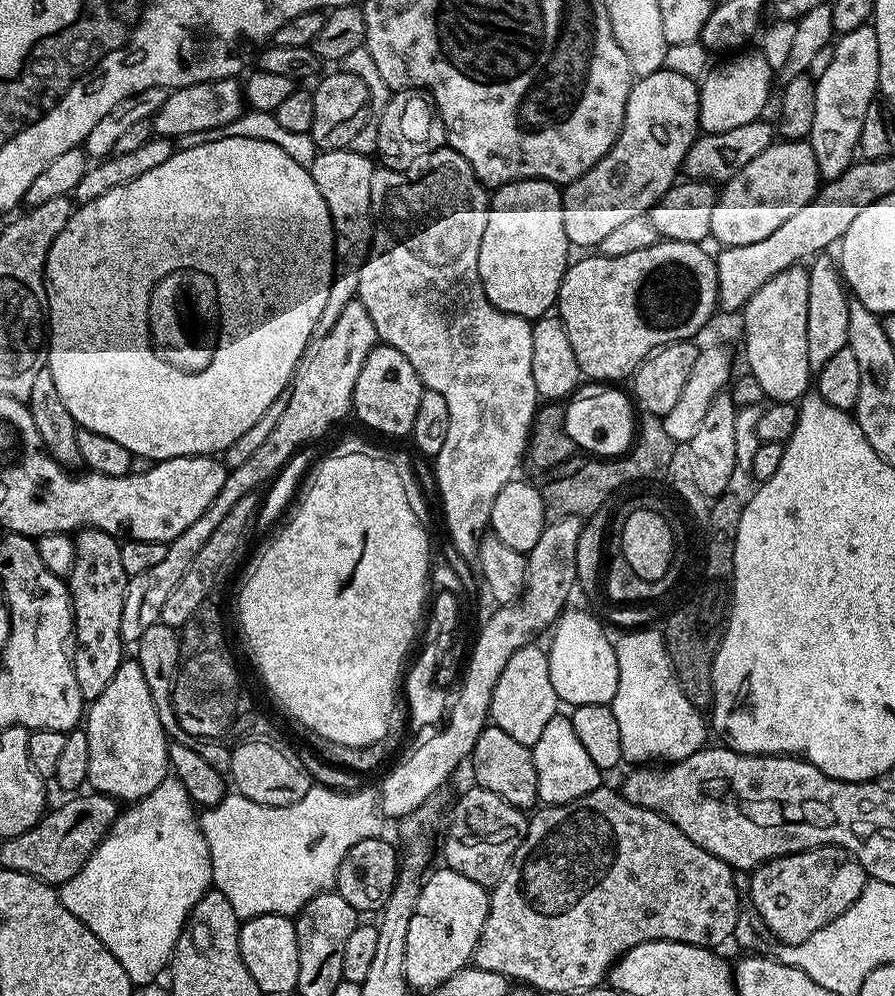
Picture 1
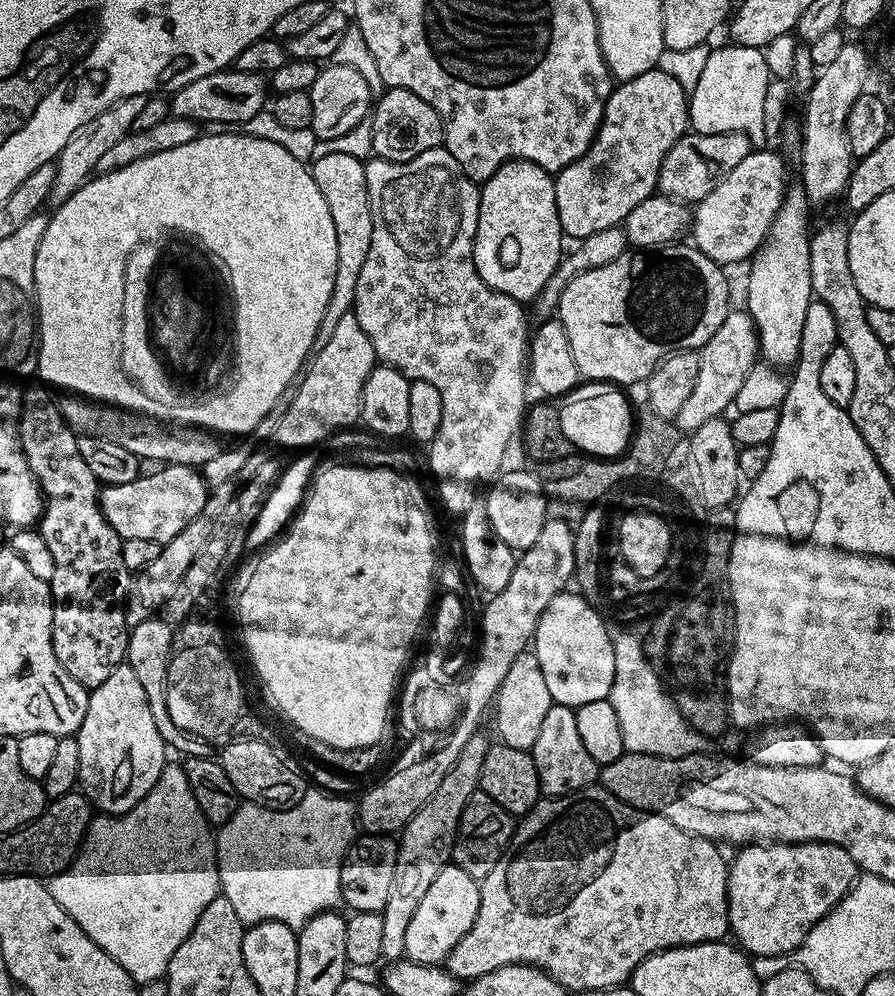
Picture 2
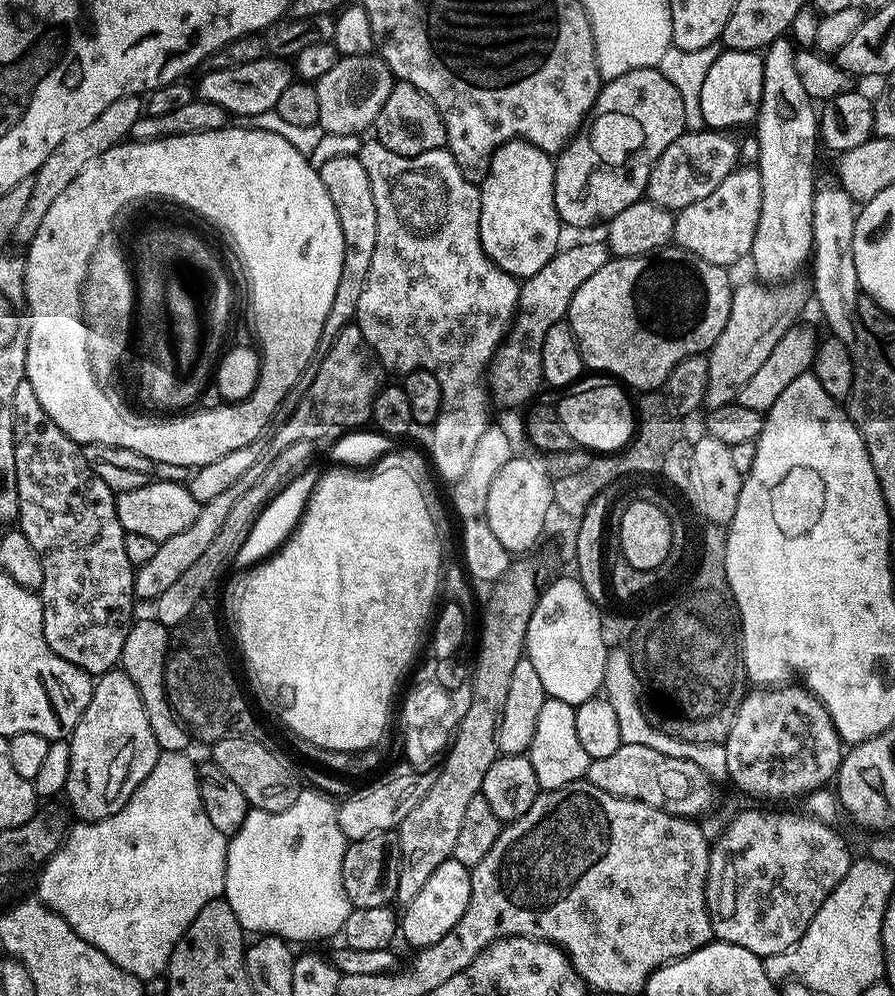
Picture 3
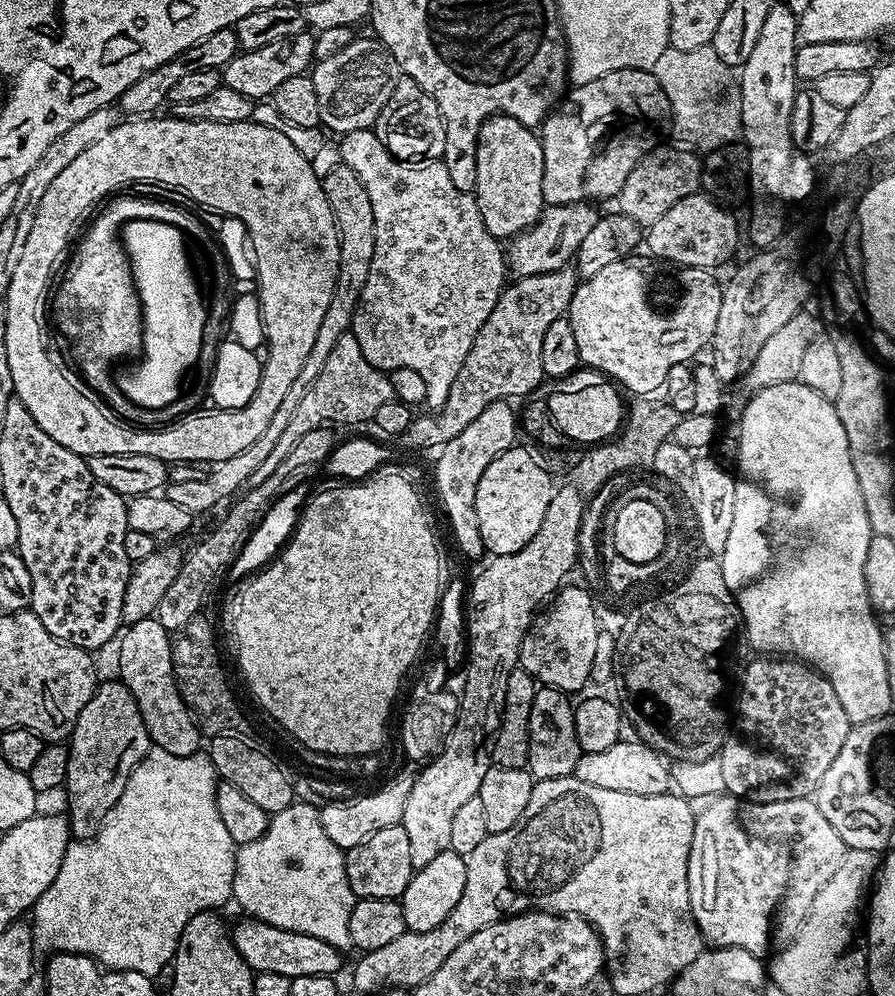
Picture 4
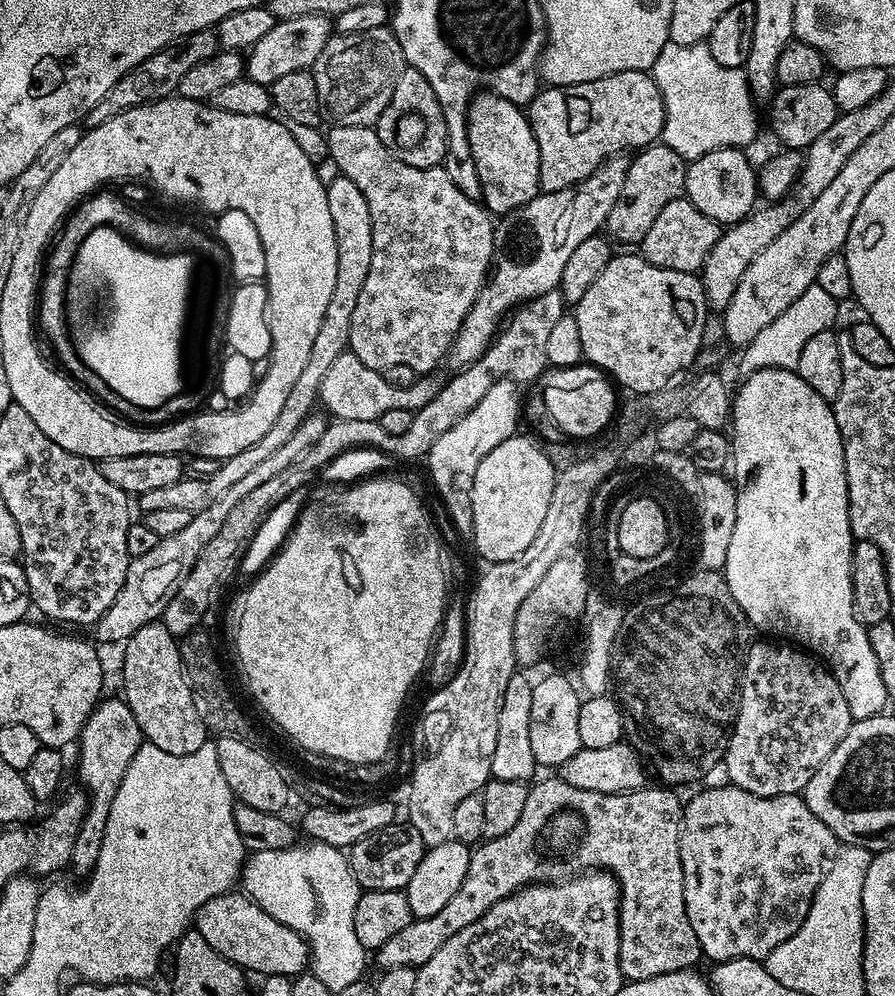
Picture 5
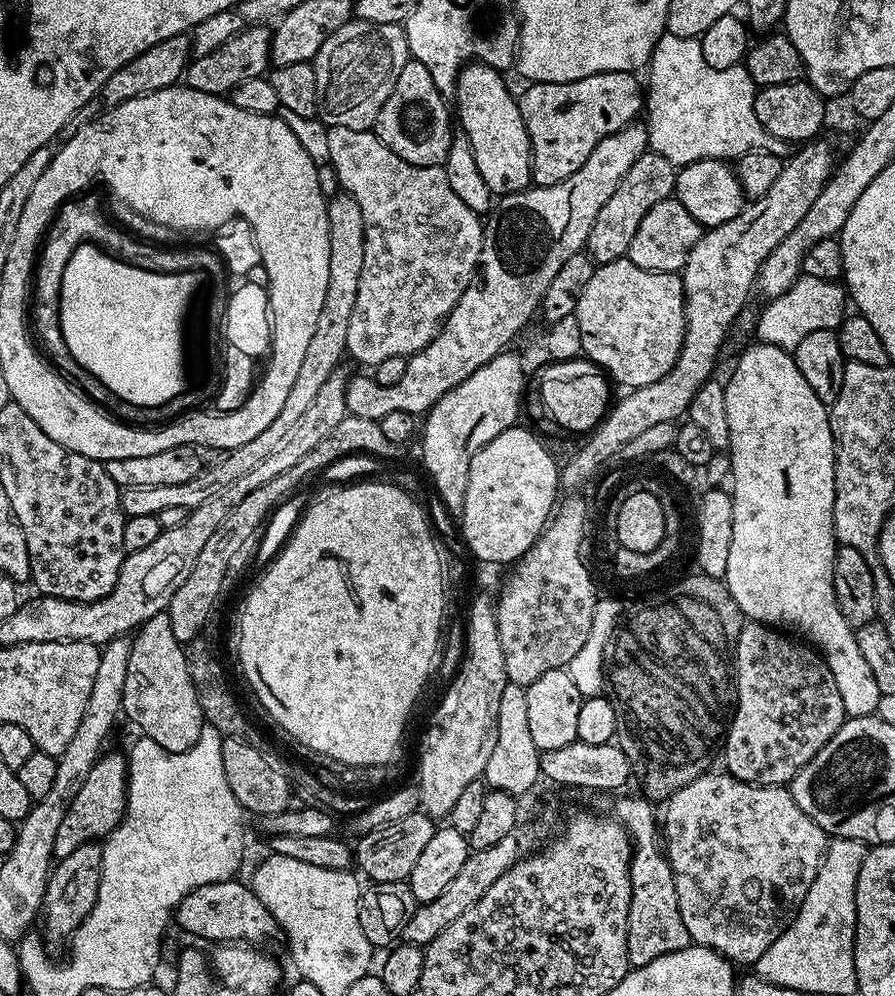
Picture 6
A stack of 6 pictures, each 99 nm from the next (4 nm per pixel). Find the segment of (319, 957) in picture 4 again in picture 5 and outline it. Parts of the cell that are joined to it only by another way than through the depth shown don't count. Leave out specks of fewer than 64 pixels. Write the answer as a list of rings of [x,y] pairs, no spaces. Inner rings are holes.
[[[240,890],[223,892],[210,902],[206,902],[196,911],[194,931],[202,934],[222,958],[234,962],[245,973],[257,972],[260,978],[266,976],[286,976],[295,978],[305,971],[310,964],[308,941],[299,932],[290,930],[278,918],[270,918],[262,906],[254,903]]]

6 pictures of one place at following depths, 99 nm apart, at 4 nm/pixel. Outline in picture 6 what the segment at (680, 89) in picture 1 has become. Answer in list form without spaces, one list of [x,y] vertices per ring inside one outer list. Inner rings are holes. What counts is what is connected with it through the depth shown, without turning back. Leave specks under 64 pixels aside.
[[[599,72],[586,78],[578,78],[574,82],[565,84],[533,84],[527,85],[524,93],[519,93],[518,103],[520,113],[526,122],[526,130],[532,147],[532,184],[538,188],[545,188],[551,184],[562,182],[590,158],[590,150],[602,142],[610,134],[622,130],[627,124],[633,123],[636,116],[641,115],[646,104],[646,96],[642,91],[642,84],[630,72]]]

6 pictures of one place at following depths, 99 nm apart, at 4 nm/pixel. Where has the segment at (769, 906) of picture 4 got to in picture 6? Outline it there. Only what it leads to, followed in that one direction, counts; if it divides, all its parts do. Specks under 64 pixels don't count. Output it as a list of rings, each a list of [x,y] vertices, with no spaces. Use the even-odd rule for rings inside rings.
[[[709,770],[704,775],[694,778],[682,790],[678,790],[666,801],[665,812],[662,812],[662,840],[666,845],[666,855],[672,873],[676,875],[676,889],[678,890],[678,910],[682,910],[682,922],[686,922],[686,930],[690,934],[692,943],[701,944],[703,948],[713,948],[715,952],[720,952],[733,965],[748,964],[755,965],[762,954],[774,943],[800,913],[802,902],[818,874],[818,870],[824,861],[824,855],[828,852],[830,837],[827,832],[818,826],[818,822],[811,820],[798,806],[798,802],[792,797],[791,791],[784,786],[773,786],[770,784],[747,784],[744,780],[739,780],[728,775],[727,771]]]

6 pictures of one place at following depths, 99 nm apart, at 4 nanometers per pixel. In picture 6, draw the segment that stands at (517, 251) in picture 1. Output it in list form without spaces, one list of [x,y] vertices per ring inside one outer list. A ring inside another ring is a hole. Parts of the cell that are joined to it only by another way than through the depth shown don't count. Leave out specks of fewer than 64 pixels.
[[[469,62],[456,79],[454,116],[459,131],[470,142],[478,174],[482,174],[493,197],[522,192],[532,184],[532,147],[517,97],[504,85],[499,71],[479,62]]]

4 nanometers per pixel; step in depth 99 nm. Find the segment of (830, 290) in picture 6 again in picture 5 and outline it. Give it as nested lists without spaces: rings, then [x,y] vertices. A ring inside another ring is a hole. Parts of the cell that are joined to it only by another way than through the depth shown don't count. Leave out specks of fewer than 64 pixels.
[[[814,283],[806,290],[802,290],[802,294],[798,294],[798,298],[794,298],[794,302],[790,302],[790,306],[786,306],[786,310],[782,310],[782,314],[778,314],[778,318],[774,318],[770,326],[766,326],[766,330],[761,330],[754,337],[754,342],[743,345],[741,352],[744,353],[740,356],[741,373],[757,372],[763,368],[795,370],[798,366],[798,357],[806,347],[806,342],[810,342],[814,334],[822,334],[833,327],[836,308],[838,308],[838,302],[830,298],[829,292],[822,290],[822,286]]]

